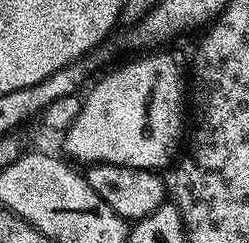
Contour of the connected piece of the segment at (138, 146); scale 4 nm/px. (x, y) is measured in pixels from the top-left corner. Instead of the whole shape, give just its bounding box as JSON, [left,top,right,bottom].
[62,51,185,171]

